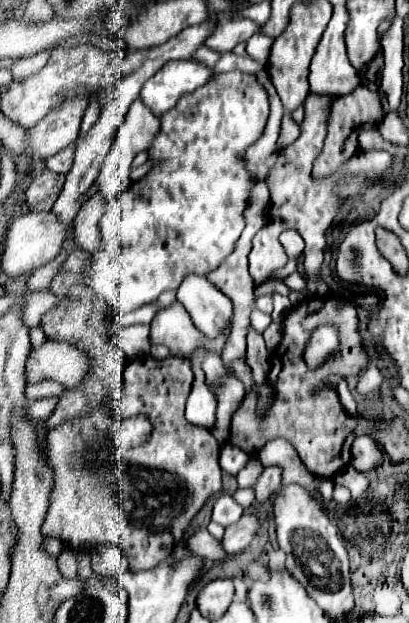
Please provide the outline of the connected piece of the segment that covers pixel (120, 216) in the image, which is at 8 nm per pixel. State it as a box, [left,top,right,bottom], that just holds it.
[86,71,268,315]

